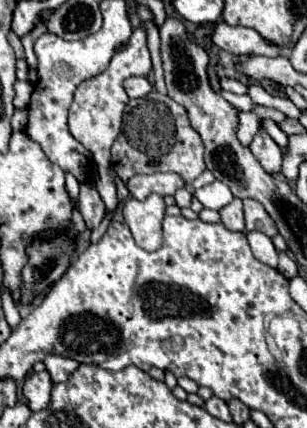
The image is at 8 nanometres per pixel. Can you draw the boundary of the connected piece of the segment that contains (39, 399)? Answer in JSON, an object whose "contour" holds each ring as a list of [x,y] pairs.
{"contour":[[[47,371],[31,373],[23,385],[23,397],[25,397],[29,409],[31,411],[45,409],[51,401],[51,389],[53,389],[53,381]]]}

